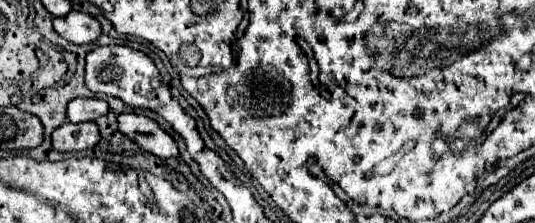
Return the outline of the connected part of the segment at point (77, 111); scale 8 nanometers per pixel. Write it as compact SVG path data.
M74 98L68 104L68 120L70 122L88 122L104 116L108 112L108 104L100 98Z

